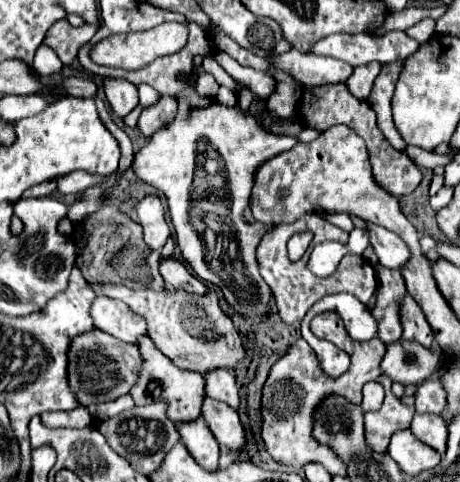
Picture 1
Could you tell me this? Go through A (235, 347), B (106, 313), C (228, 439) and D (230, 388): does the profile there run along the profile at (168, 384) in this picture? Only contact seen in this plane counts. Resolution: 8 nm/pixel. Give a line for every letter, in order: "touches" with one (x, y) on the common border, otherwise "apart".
A: touches (172, 360)
B: touches (141, 339)
C: touches (202, 405)
D: touches (205, 385)

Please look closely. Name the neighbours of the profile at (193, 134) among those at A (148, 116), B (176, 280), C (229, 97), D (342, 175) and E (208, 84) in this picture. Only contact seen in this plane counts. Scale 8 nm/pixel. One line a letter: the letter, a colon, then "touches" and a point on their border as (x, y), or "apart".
A: touches (168, 121)
B: touches (197, 276)
C: touches (224, 104)
D: touches (253, 184)
E: touches (197, 89)

